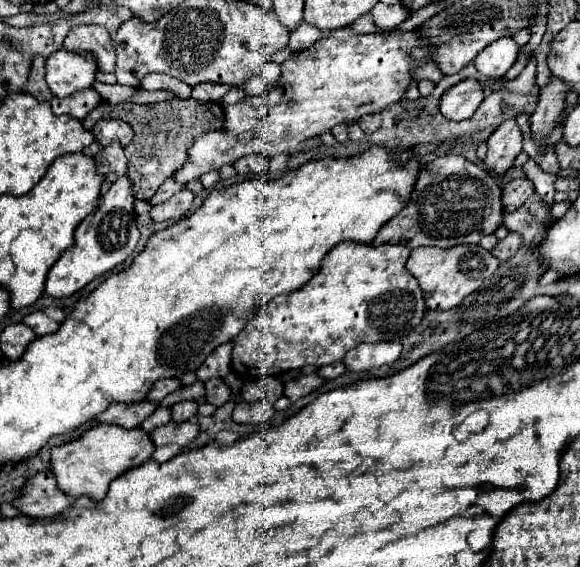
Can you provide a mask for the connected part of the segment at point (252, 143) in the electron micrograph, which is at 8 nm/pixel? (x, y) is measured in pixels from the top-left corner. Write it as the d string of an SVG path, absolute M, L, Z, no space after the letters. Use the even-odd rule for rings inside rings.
M346 27L346 29L338 29L334 33L324 35L312 47L294 55L296 57L290 57L282 63L282 75L274 85L270 85L274 89L270 89L266 95L244 97L242 101L224 107L226 117L224 117L222 129L204 133L202 137L194 141L194 145L188 151L188 161L178 173L174 173L174 179L178 183L186 185L194 179L200 179L208 171L218 171L220 167L232 165L240 157L246 157L252 153L262 153L264 157L274 157L280 153L290 155L294 153L294 147L300 145L302 141L328 133L334 125L342 121L352 121L352 119L358 121L364 115L384 111L386 107L390 107L392 103L404 97L404 91L410 83L410 69L412 69L408 57L426 61L428 49L426 49L426 43L418 39L416 33L400 33L400 35L382 37L382 35L360 35L360 33L350 31L350 27Z

